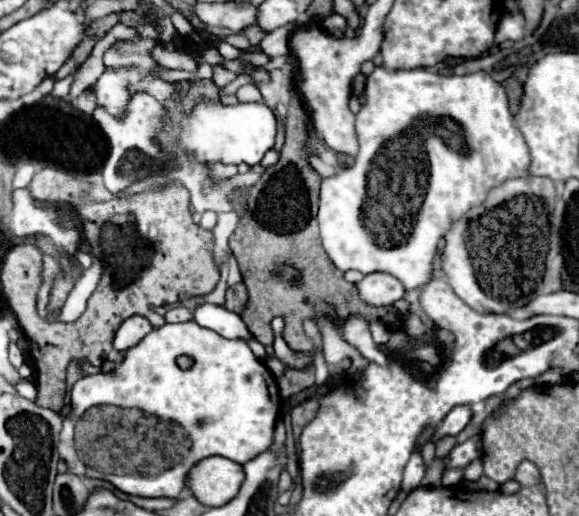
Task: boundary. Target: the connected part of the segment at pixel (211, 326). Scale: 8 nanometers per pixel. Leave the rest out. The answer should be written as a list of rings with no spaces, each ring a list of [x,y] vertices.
[[[200,304],[192,310],[192,316],[196,324],[208,330],[214,330],[224,338],[244,338],[244,340],[250,338],[250,332],[242,322],[242,318],[224,306]]]

